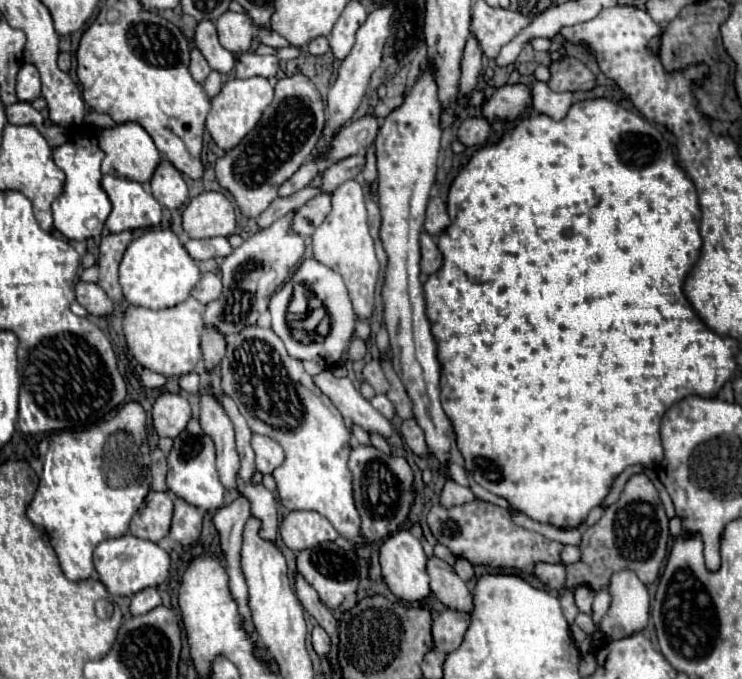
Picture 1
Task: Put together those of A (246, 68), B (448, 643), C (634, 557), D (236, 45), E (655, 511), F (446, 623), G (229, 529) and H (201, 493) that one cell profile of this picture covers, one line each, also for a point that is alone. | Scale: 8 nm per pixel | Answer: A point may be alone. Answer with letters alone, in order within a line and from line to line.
A
B F
C E
D
G
H

